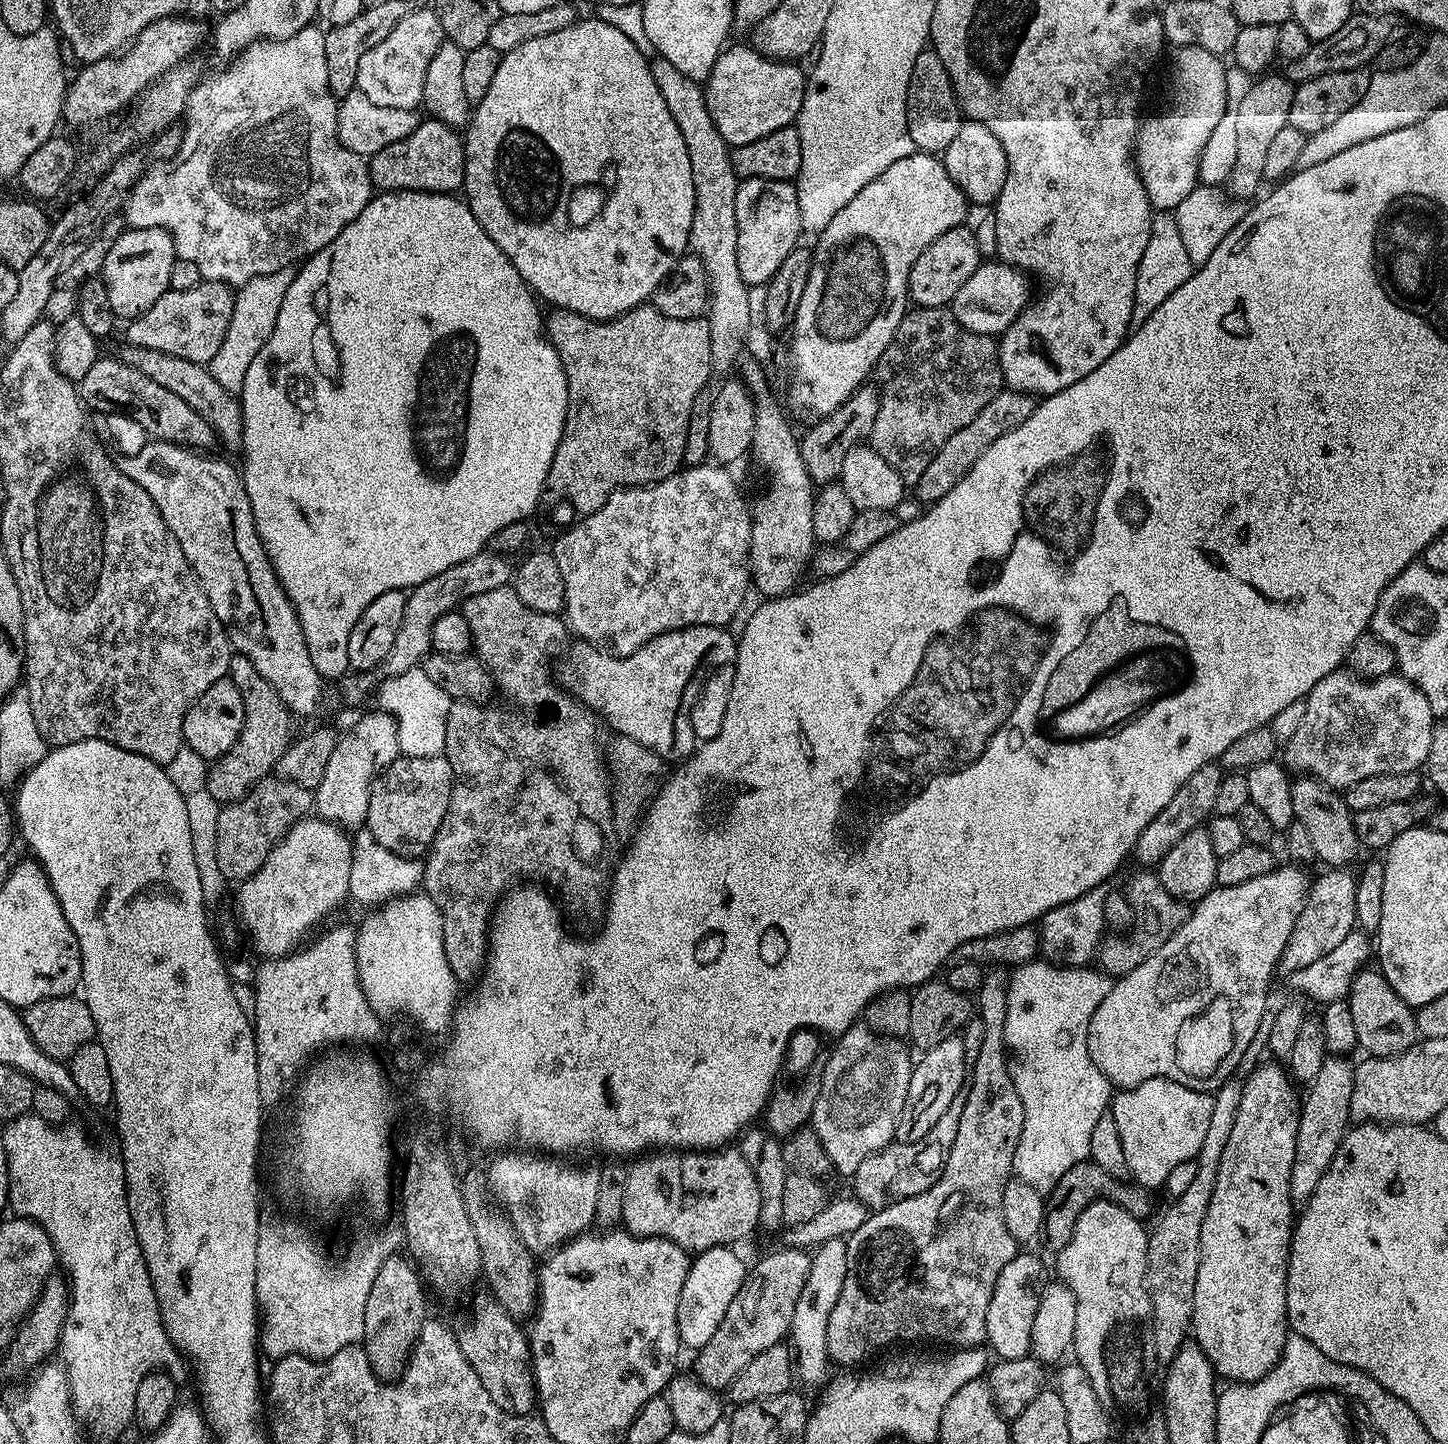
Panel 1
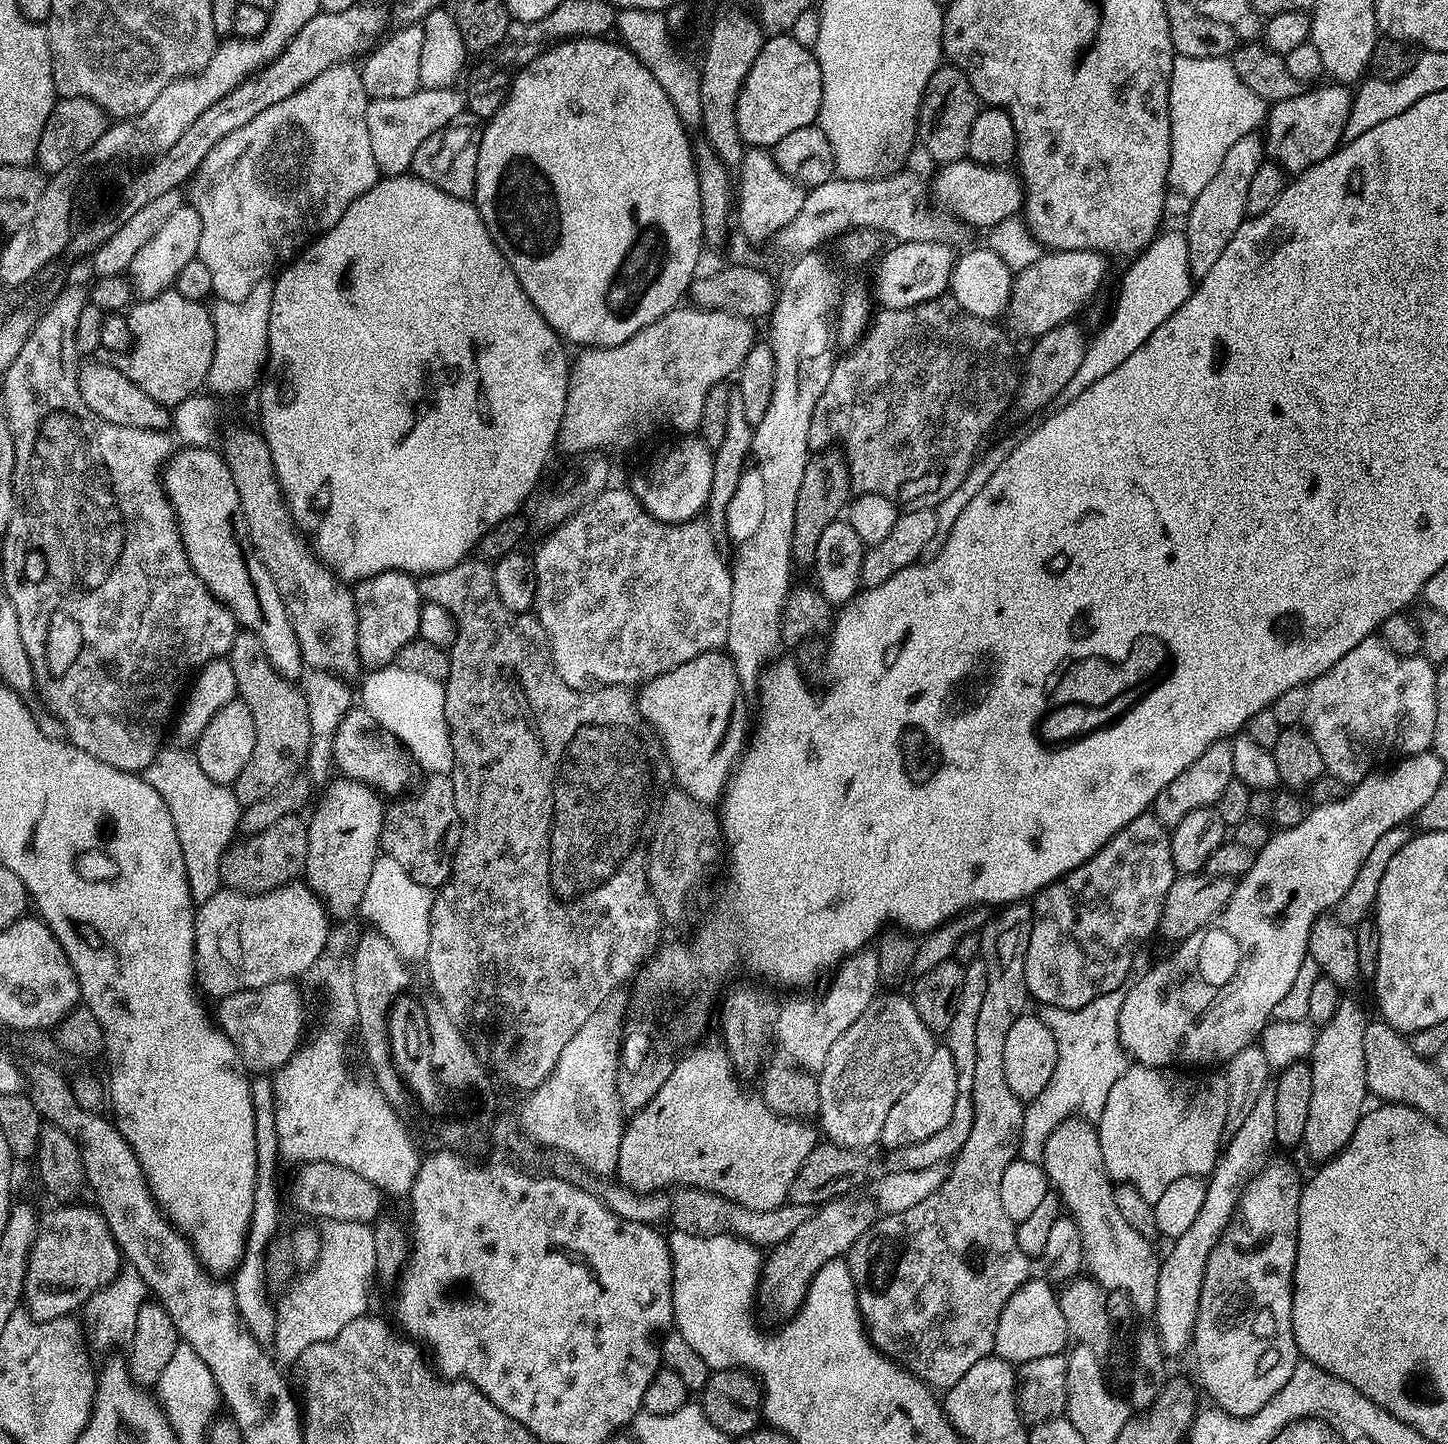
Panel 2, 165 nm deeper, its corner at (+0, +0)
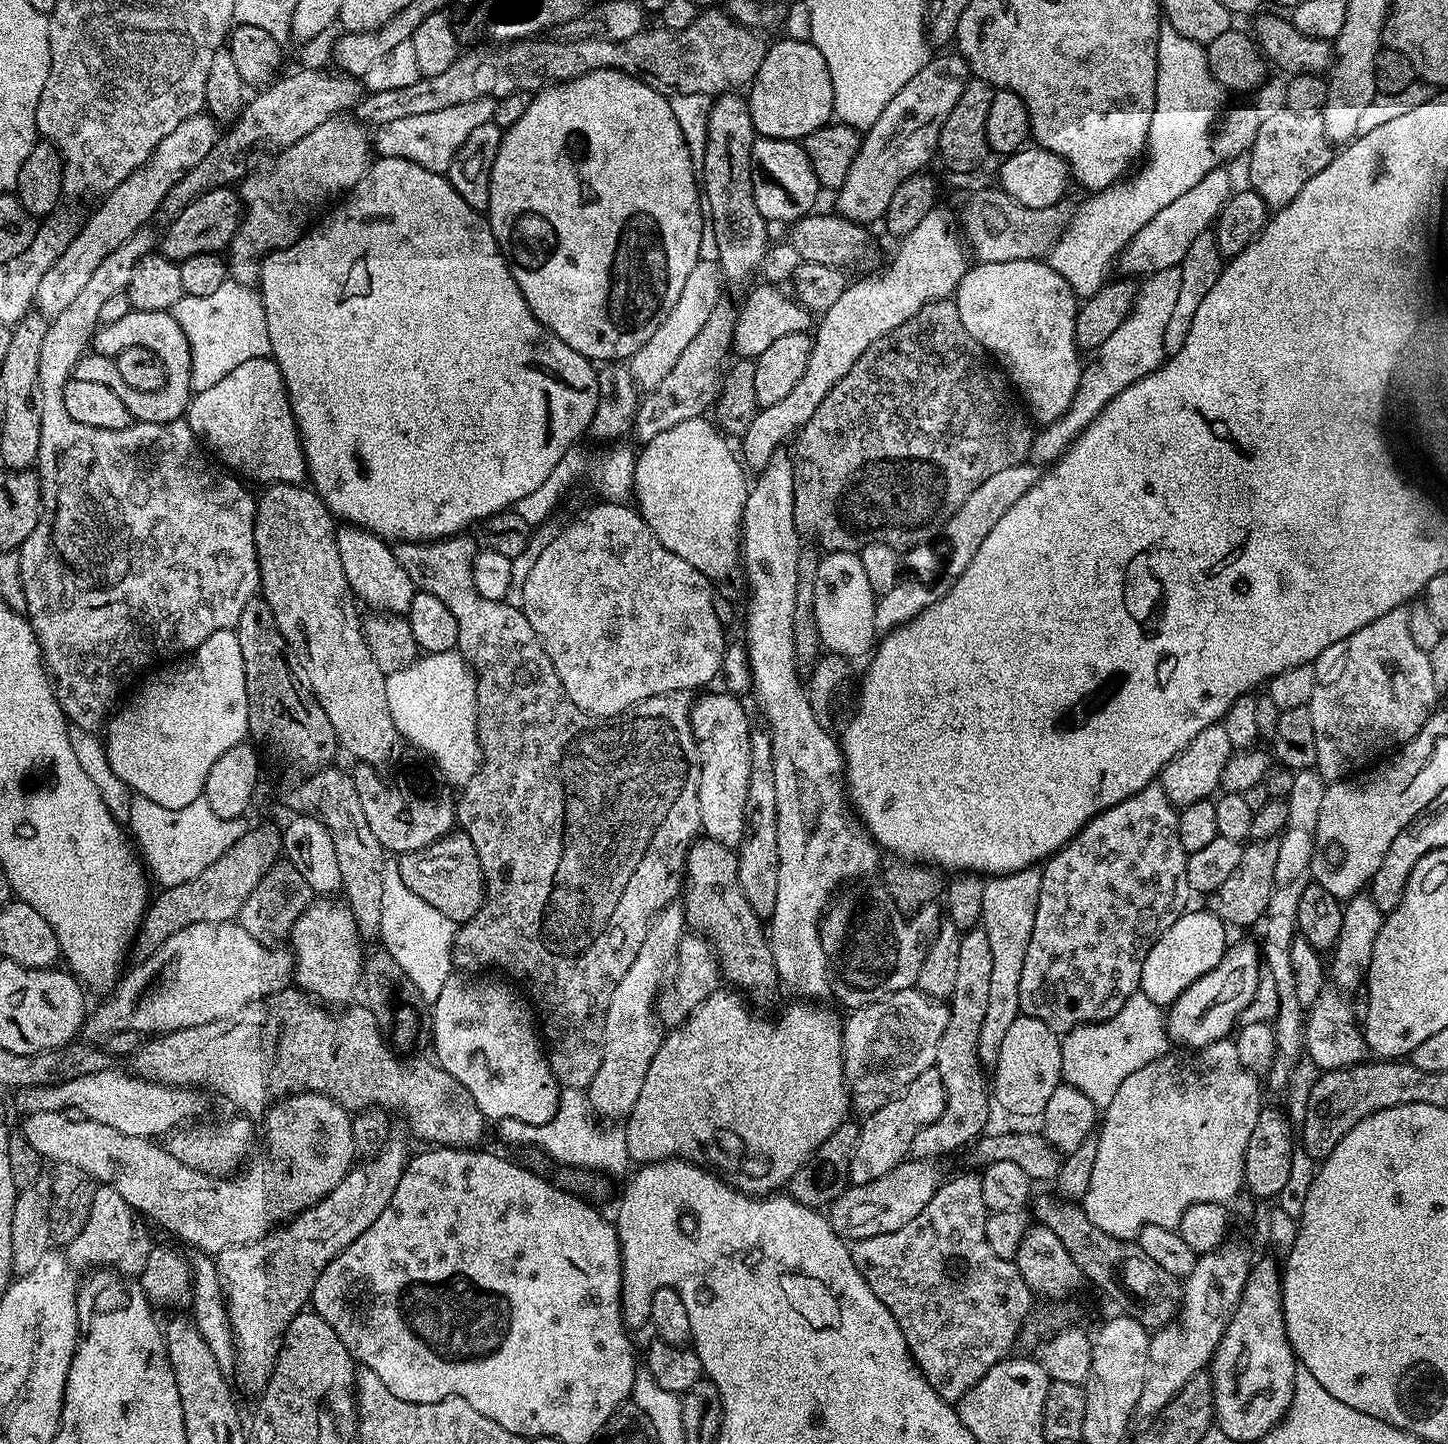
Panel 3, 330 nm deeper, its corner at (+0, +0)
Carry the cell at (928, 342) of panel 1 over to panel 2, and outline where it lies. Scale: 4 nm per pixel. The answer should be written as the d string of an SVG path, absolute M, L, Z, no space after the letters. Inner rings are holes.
M950 294L934 298L930 302L922 302L918 306L910 306L906 310L890 310L885 308L877 311L871 317L868 331L846 356L837 359L832 366L830 382L826 382L826 390L822 390L822 398L818 398L818 406L814 406L814 414L810 418L810 434L808 435L808 447L813 453L819 454L833 446L839 446L848 462L852 487L857 493L873 492L879 496L885 496L894 501L898 506L908 510L917 508L935 509L942 498L950 498L953 490L962 486L969 472L973 471L977 463L976 451L980 443L988 436L988 431L999 422L1007 410L1008 404L1013 403L1014 397L1020 387L1018 375L1018 360L1016 364L1016 352L1008 341L1008 336L990 320L983 320L974 314L970 314Z

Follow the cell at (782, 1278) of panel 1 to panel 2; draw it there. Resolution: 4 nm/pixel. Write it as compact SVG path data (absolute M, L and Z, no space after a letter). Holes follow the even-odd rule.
M856 1198L830 1200L826 1204L819 1205L814 1218L806 1218L806 1222L802 1222L802 1226L798 1226L798 1230L794 1230L794 1234L790 1234L790 1238L786 1238L786 1242L777 1244L767 1253L760 1269L760 1287L758 1289L758 1312L761 1317L764 1315L768 1320L780 1320L779 1322L791 1320L804 1305L808 1287L812 1285L812 1279L816 1277L818 1270L822 1270L822 1266L826 1266L826 1262L847 1257L854 1242L858 1242L858 1238L862 1238L862 1234L866 1234L866 1230L870 1230L870 1226L876 1223L878 1209L871 1199L852 1199Z

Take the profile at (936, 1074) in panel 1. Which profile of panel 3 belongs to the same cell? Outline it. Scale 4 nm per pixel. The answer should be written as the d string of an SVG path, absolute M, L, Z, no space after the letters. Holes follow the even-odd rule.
M935 1067L918 1074L918 1078L910 1082L905 1092L901 1092L877 1112L871 1113L865 1119L868 1121L859 1125L860 1137L850 1162L849 1181L852 1184L874 1182L874 1178L882 1178L882 1174L894 1170L903 1160L909 1159L914 1138L925 1126L933 1124L947 1105L946 1090Z

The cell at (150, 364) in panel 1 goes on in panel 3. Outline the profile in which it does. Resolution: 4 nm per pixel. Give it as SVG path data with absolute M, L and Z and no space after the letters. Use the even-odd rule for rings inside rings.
M270 484L261 492L264 493L259 493L252 525L262 598L274 614L274 622L288 643L291 659L302 673L304 683L316 695L322 710L326 710L326 718L330 718L330 726L334 726L339 747L357 756L355 759L359 763L381 766L395 754L396 747L402 744L402 737L394 726L394 718L390 718L390 706L386 702L387 675L378 662L374 662L370 646L366 646L362 615L356 610L358 601L346 582L346 570L342 570L342 560L338 558L337 521L311 487Z

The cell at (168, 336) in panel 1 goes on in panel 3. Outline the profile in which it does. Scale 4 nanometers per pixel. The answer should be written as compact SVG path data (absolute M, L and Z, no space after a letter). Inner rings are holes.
M129 309L119 322L100 324L96 332L93 333L90 343L91 351L96 351L100 356L91 356L91 354L80 356L78 362L72 367L71 379L78 382L94 382L101 386L112 386L112 391L116 389L116 386L126 386L126 382L122 382L122 378L116 372L116 362L113 358L130 346L142 346L159 358L163 366L163 386L168 388L168 400L136 400L136 413L132 416L133 419L145 424L168 424L170 421L181 419L187 413L188 401L192 397L192 359L190 358L189 342L182 334L177 320L169 311L134 311Z

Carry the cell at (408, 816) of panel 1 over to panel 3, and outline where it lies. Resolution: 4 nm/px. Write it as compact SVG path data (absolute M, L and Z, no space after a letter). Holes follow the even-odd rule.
M449 831L423 848L399 853L398 863L402 882L406 882L422 902L430 902L434 910L446 914L453 924L465 924L478 914L484 901L484 875L478 862L478 850L474 850L474 842L470 842L464 831Z

